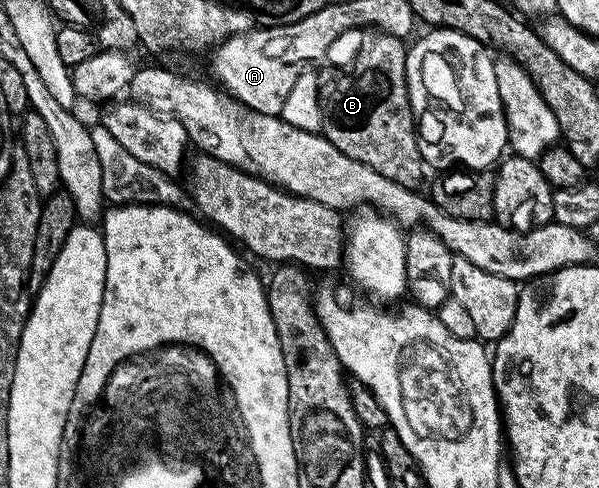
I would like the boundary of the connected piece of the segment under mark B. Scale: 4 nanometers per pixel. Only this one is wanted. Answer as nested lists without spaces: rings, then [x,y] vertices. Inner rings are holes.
[[[381,33],[373,36],[358,51],[350,72],[343,79],[330,79],[321,84],[320,102],[322,118],[321,134],[326,136],[340,153],[368,165],[368,169],[376,169],[376,173],[384,173],[392,181],[405,187],[421,188],[422,178],[428,174],[422,161],[418,133],[414,121],[414,110],[410,104],[408,81],[406,80],[407,44],[403,40]]]

